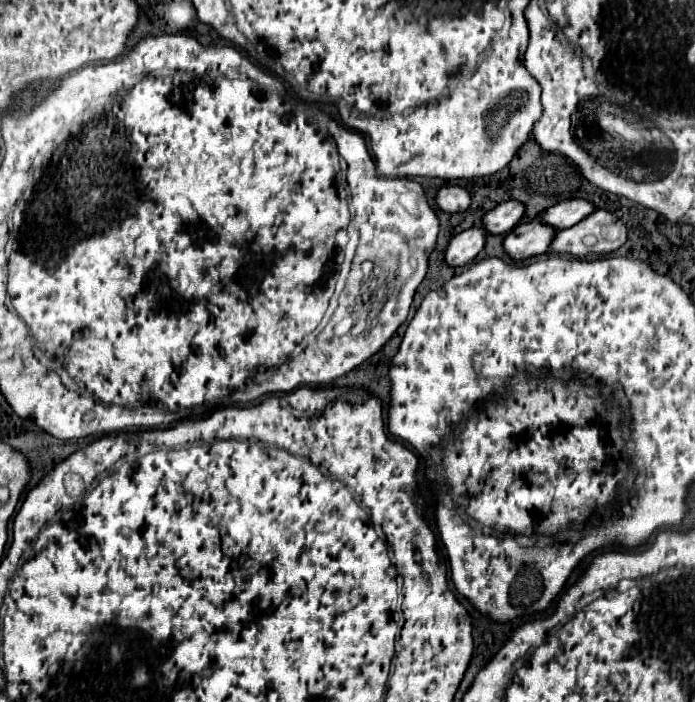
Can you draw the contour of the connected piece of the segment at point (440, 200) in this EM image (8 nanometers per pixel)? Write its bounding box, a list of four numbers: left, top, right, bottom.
[435,185,469,213]

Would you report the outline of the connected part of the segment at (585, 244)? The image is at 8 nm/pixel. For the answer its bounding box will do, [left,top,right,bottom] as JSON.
[547,209,627,259]

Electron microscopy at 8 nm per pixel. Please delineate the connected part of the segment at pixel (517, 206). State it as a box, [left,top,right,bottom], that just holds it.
[483,201,525,235]

